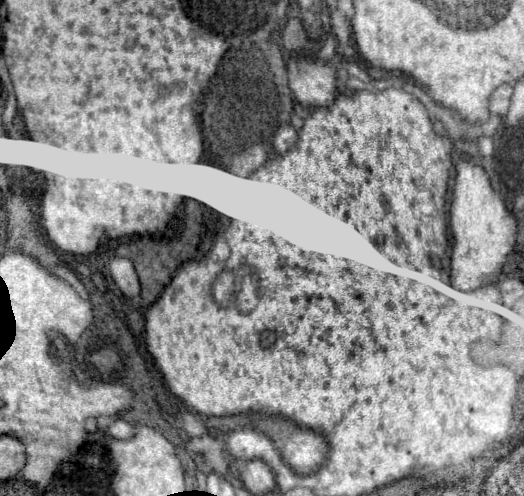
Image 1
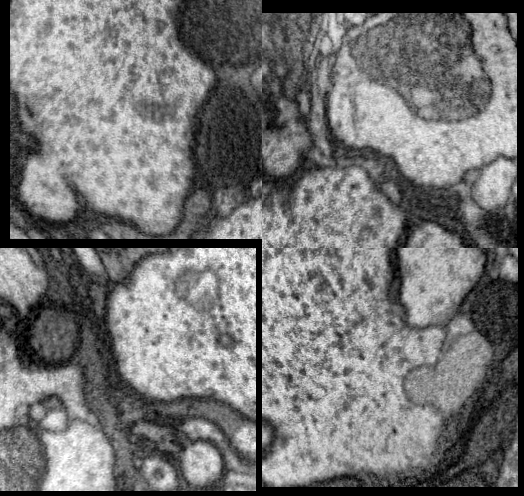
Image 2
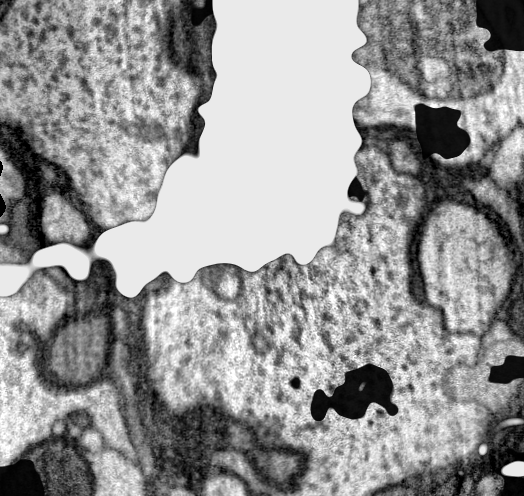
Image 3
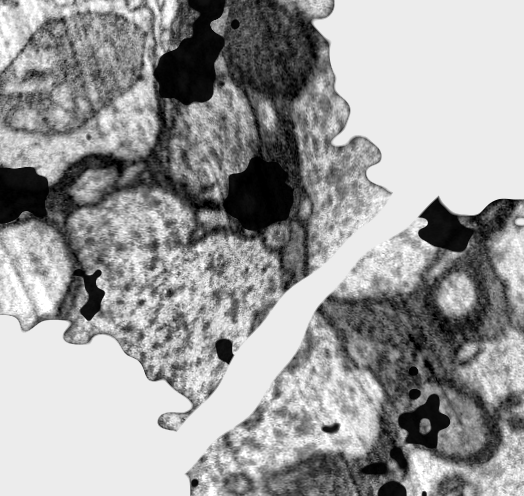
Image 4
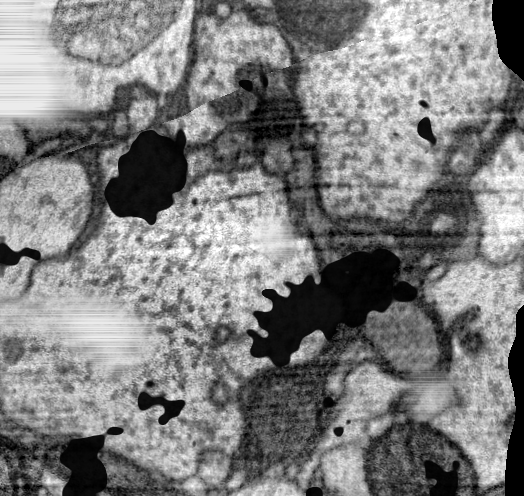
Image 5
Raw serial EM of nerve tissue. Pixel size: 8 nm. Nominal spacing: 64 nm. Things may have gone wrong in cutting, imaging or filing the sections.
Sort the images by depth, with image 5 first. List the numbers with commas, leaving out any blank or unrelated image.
5, 4, 3, 2, 1

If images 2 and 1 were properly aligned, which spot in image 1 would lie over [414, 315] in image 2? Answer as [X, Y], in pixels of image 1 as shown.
[467, 277]

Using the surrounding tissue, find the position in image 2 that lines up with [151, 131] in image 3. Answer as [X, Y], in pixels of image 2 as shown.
[161, 110]

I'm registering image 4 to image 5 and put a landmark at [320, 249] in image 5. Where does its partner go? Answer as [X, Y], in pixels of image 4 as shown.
[331, 325]

